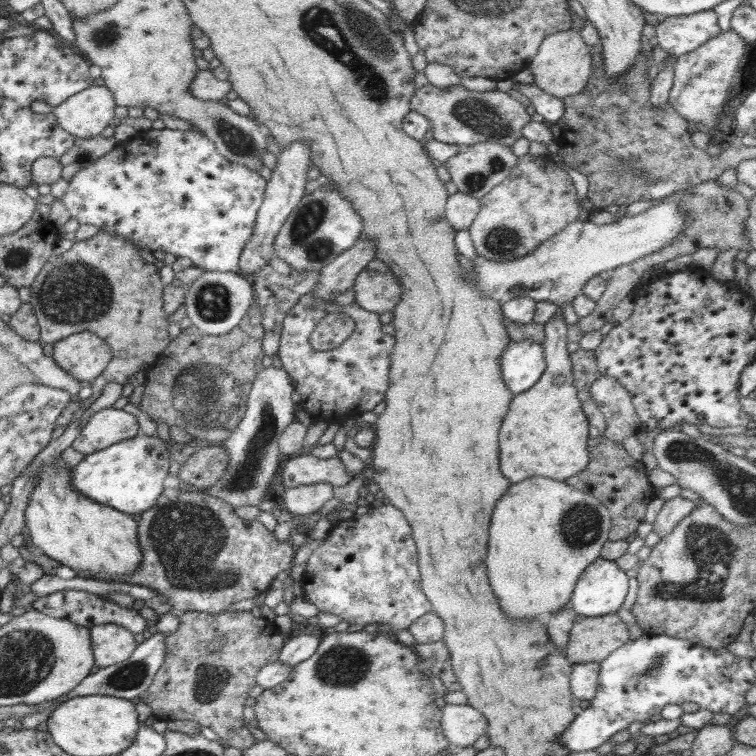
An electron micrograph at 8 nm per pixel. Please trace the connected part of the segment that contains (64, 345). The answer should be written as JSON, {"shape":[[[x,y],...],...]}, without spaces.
{"shape":[[[82,331],[53,344],[52,359],[82,384],[89,384],[104,372],[113,352],[102,337]]]}

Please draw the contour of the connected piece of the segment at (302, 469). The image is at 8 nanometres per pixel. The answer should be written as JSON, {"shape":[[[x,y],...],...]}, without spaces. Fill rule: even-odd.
{"shape":[[[307,452],[288,460],[281,476],[286,489],[318,483],[331,484],[333,487],[344,486],[353,479],[337,457],[320,459]]]}

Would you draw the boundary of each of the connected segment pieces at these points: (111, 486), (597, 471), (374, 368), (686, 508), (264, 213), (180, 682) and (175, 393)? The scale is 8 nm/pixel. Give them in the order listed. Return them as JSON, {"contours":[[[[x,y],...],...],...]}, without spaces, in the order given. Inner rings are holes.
{"contours":[[[[138,434],[121,440],[96,453],[84,456],[78,466],[72,467],[72,485],[86,497],[107,504],[128,515],[152,508],[164,492],[171,454],[158,436]]],[[[604,435],[588,438],[586,446],[590,456],[588,466],[576,476],[566,478],[565,483],[581,489],[582,492],[590,493],[606,505],[612,523],[608,539],[611,541],[631,539],[638,526],[644,522],[649,502],[656,497],[656,488],[648,481],[648,471],[642,462],[628,454],[622,444],[607,439]]],[[[309,293],[302,295],[288,312],[282,324],[277,352],[282,367],[288,371],[296,392],[301,396],[297,408],[312,415],[314,422],[324,420],[342,425],[349,418],[356,419],[364,412],[374,410],[384,400],[390,386],[390,352],[396,341],[394,336],[382,331],[380,315],[366,311],[356,301],[345,306],[327,304]],[[335,311],[355,321],[354,332],[340,346],[329,351],[312,348],[309,336],[314,327],[326,314]]],[[[680,495],[666,499],[655,521],[652,523],[653,531],[656,532],[660,538],[668,536],[668,534],[674,530],[674,527],[682,519],[686,518],[697,505],[697,502],[690,501]]],[[[294,141],[280,152],[277,157],[276,167],[271,170],[272,178],[265,187],[265,196],[257,215],[257,224],[254,226],[253,236],[242,250],[239,257],[239,274],[251,277],[258,273],[274,256],[273,243],[280,227],[290,217],[294,208],[298,207],[300,200],[305,196],[306,184],[308,184],[308,171],[312,166],[310,159],[310,147],[306,141]]],[[[188,611],[178,613],[178,617],[178,629],[166,636],[166,661],[157,672],[151,688],[139,695],[140,702],[148,704],[153,715],[166,716],[169,721],[196,721],[202,727],[212,729],[223,746],[232,746],[243,751],[250,748],[257,741],[244,724],[243,710],[247,706],[246,701],[250,692],[257,686],[255,679],[258,671],[278,661],[283,644],[289,637],[288,633],[282,633],[272,620],[257,618],[250,611],[228,611],[222,614]],[[220,635],[226,637],[224,649],[208,653],[208,643]]],[[[254,303],[238,327],[228,334],[210,336],[193,325],[182,330],[146,370],[139,410],[154,422],[182,426],[195,439],[213,444],[226,440],[242,422],[254,379],[264,368],[261,319]]]]}

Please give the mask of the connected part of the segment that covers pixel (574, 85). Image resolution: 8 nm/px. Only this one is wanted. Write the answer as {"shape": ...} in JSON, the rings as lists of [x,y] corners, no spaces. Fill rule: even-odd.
{"shape":[[[578,25],[565,31],[546,36],[540,43],[536,56],[532,58],[528,69],[532,73],[534,83],[542,91],[564,99],[565,96],[582,92],[592,74],[592,57],[590,47],[583,41]]]}

